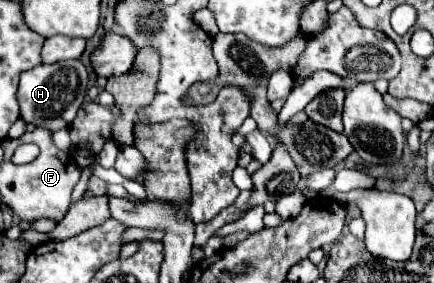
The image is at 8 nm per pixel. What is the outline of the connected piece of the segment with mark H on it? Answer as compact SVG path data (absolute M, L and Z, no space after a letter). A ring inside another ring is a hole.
M58 61L52 65L38 65L20 75L18 87L18 103L20 113L26 123L34 123L36 127L46 127L52 133L68 127L88 91L88 71L82 61Z

